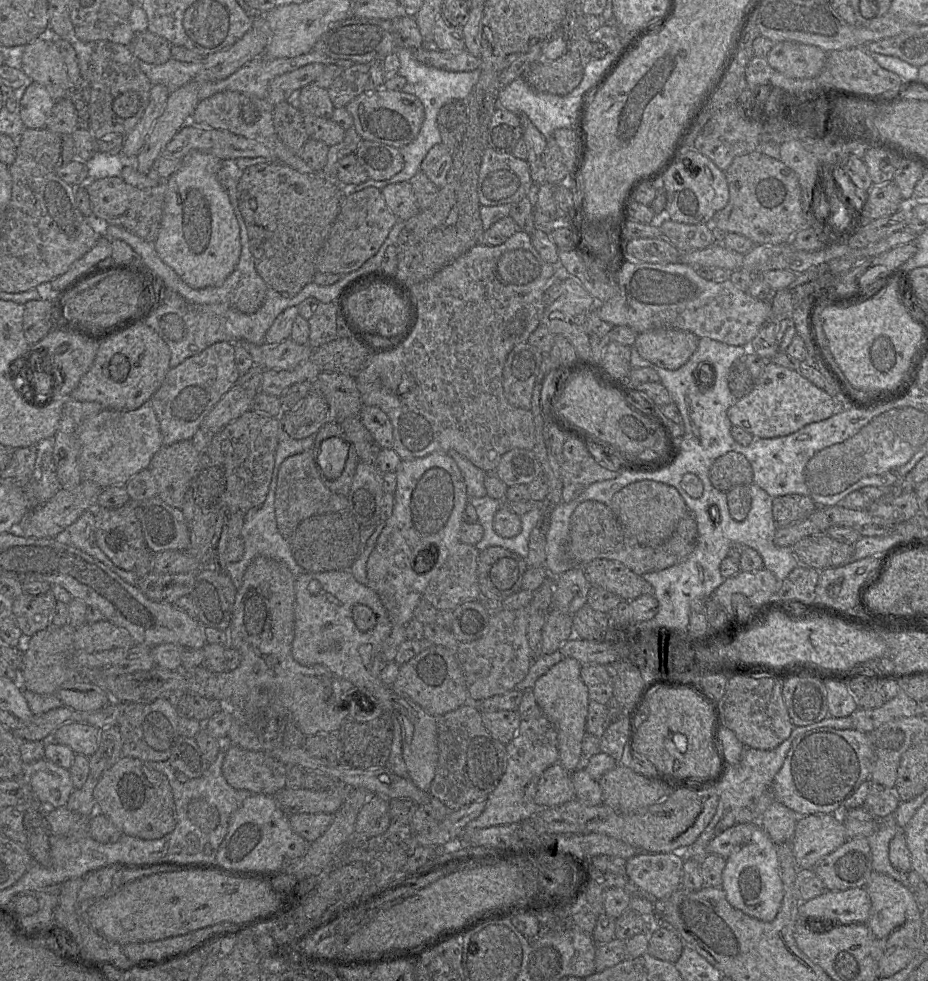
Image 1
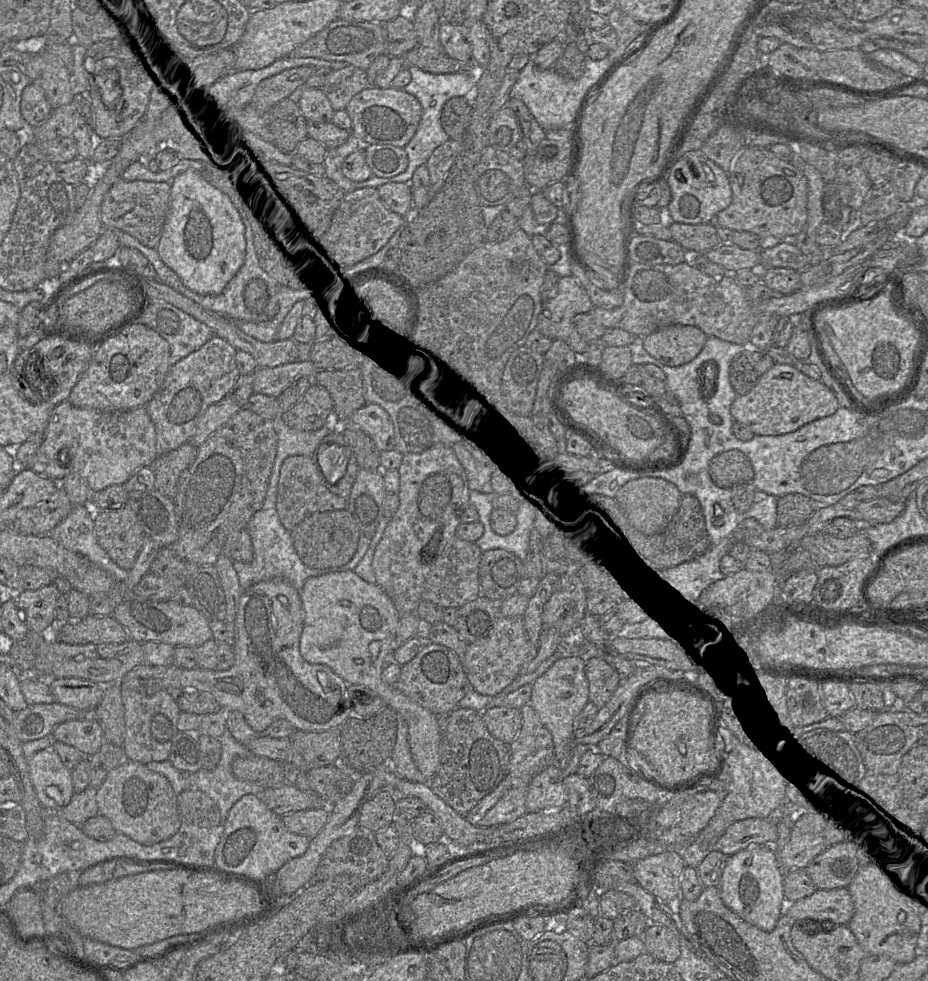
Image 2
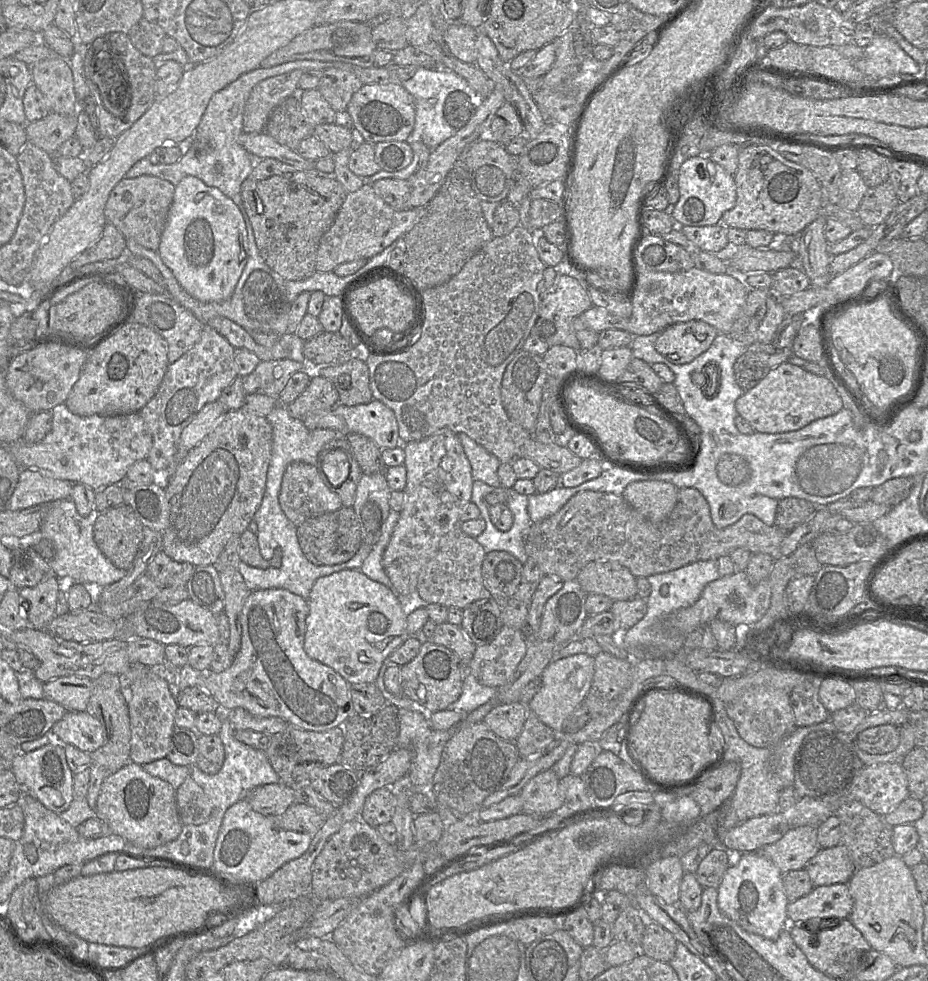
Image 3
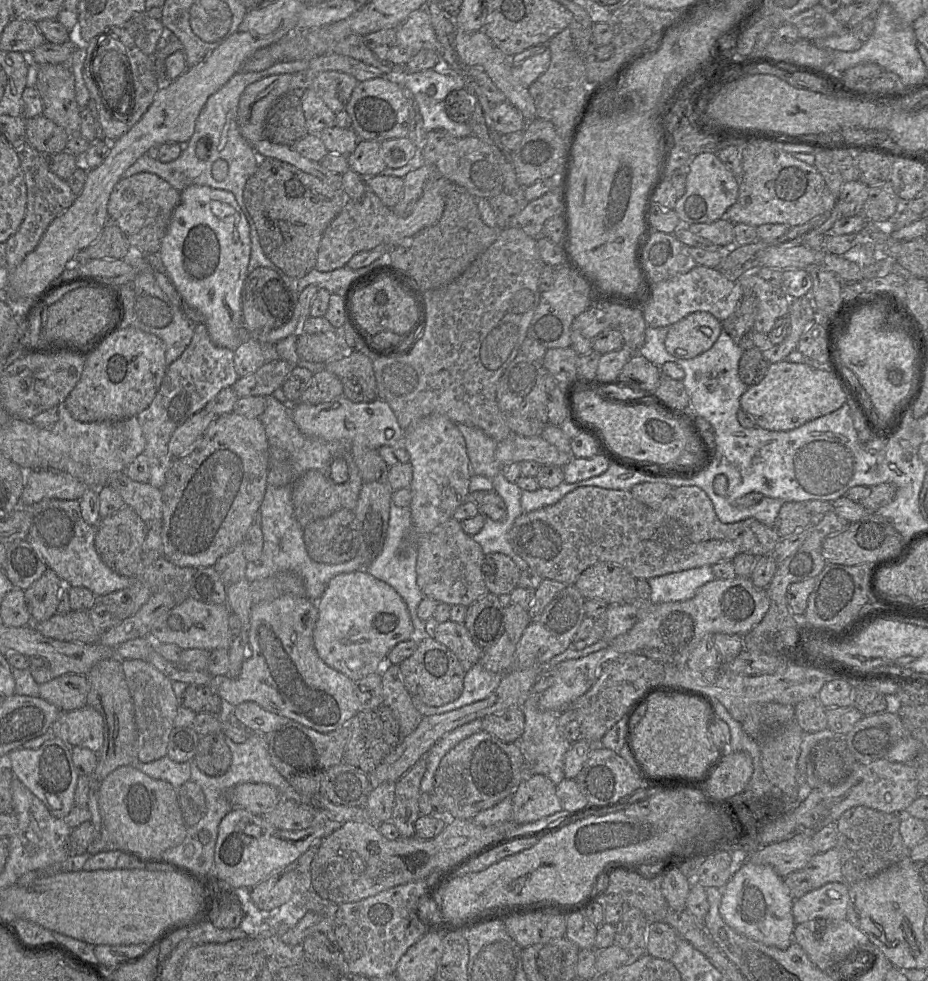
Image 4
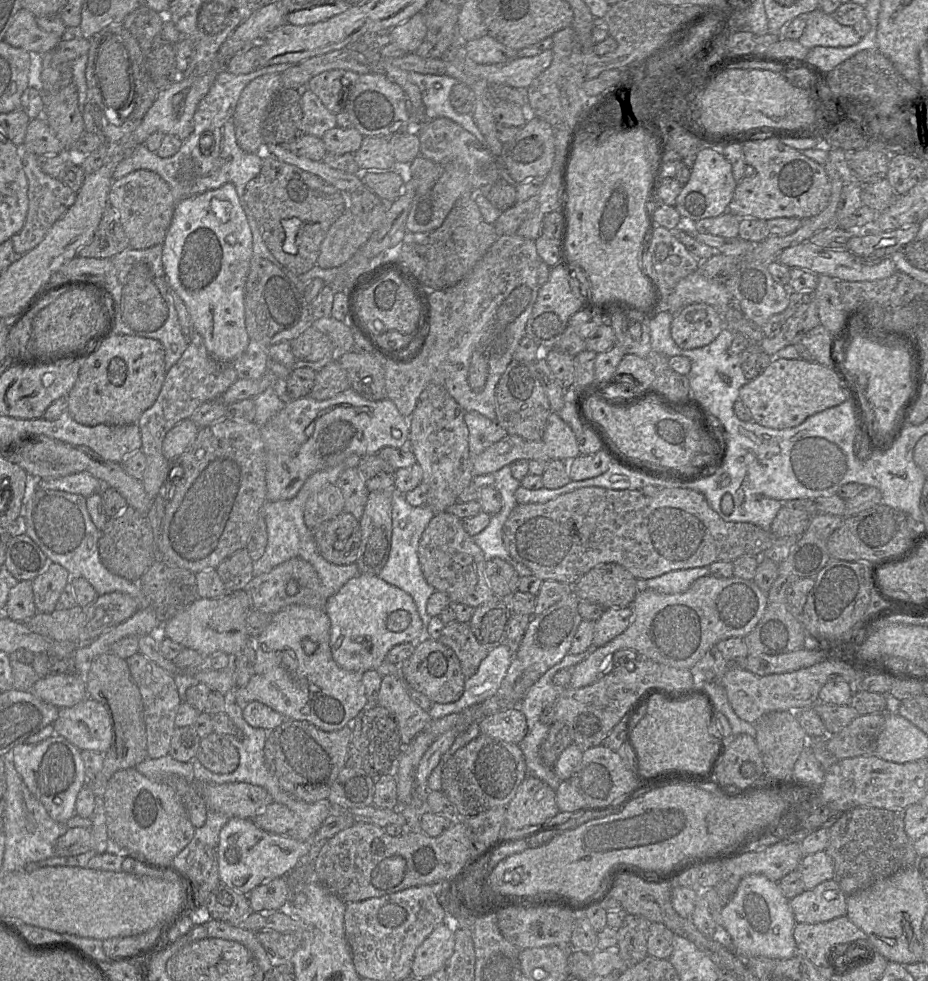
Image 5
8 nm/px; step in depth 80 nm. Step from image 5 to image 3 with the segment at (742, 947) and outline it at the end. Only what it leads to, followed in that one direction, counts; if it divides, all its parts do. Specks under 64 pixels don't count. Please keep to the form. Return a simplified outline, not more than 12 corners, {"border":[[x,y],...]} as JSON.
{"border":[[743,853],[718,887],[720,911],[770,940],[789,926],[783,873]]}

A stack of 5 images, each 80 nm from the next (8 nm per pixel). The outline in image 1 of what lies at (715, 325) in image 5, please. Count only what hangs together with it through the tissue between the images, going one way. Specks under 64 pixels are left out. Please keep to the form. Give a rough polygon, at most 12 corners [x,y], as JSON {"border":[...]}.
{"border":[[680,329],[638,333],[634,347],[654,365],[677,370],[700,338]]}

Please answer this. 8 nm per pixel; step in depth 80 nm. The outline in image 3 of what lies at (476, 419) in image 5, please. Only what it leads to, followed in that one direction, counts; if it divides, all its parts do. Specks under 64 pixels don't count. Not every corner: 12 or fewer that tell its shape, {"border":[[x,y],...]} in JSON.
{"border":[[464,433],[457,434],[473,481],[501,487],[500,461]]}

